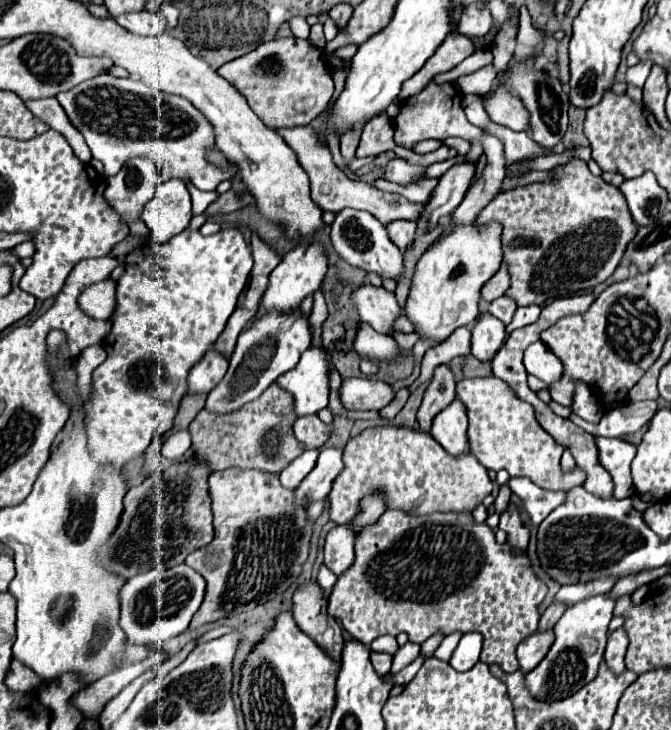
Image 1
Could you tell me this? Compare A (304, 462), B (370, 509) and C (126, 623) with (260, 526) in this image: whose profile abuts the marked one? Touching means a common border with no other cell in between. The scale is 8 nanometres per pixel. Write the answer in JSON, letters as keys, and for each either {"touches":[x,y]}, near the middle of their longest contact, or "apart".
{"A":{"touches":[282,484]},"B":"apart","C":{"touches":[196,570]}}

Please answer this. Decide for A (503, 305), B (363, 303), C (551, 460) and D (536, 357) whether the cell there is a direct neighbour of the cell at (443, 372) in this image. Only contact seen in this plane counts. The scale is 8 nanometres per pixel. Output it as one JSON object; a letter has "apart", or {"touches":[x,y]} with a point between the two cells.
{"A":"apart","B":"apart","C":{"touches":[454,389]},"D":"apart"}

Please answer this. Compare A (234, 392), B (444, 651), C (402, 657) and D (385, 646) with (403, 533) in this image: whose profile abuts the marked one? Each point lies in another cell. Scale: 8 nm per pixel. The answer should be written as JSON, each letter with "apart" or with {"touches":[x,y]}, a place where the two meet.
{"A":"apart","B":{"touches":[453,632]},"C":{"touches":[414,642]},"D":{"touches":[380,636]}}

